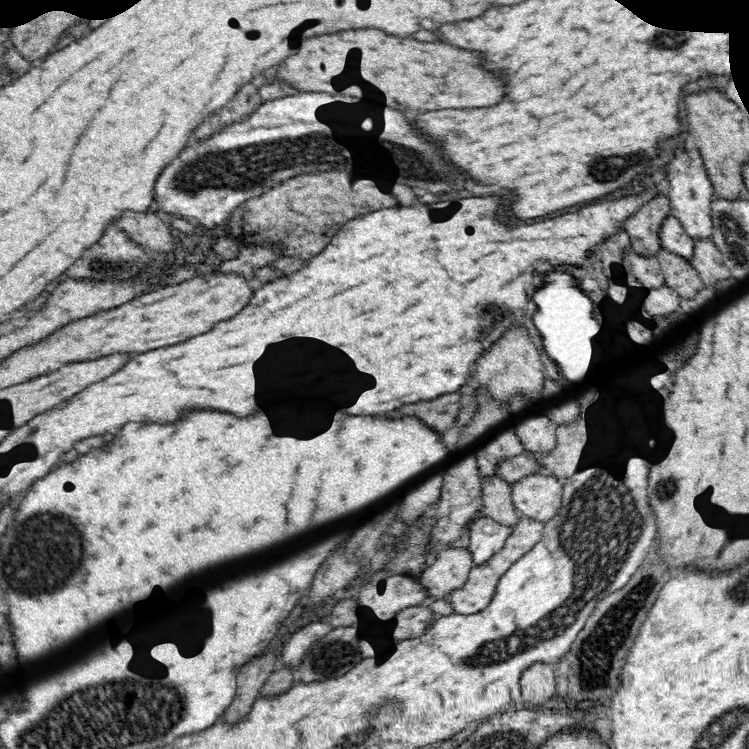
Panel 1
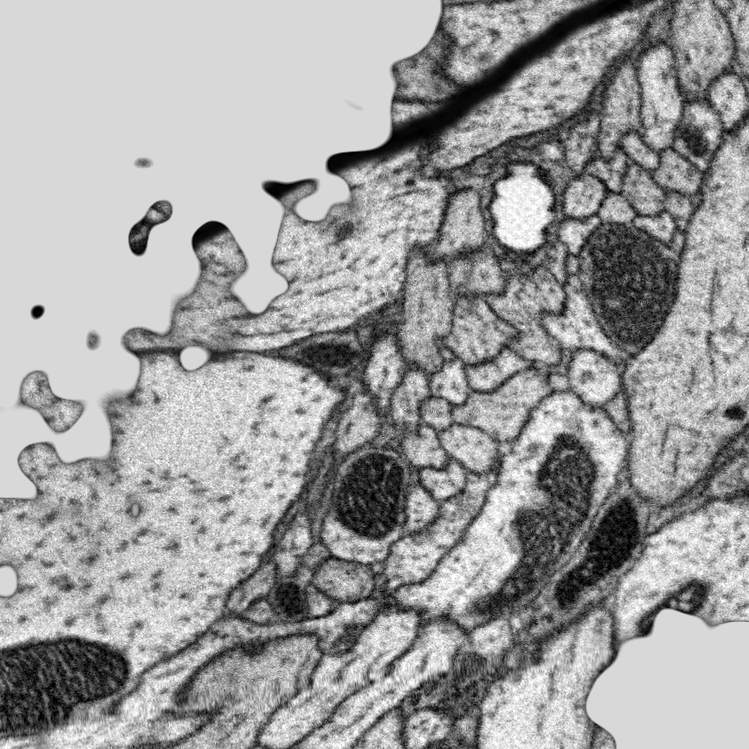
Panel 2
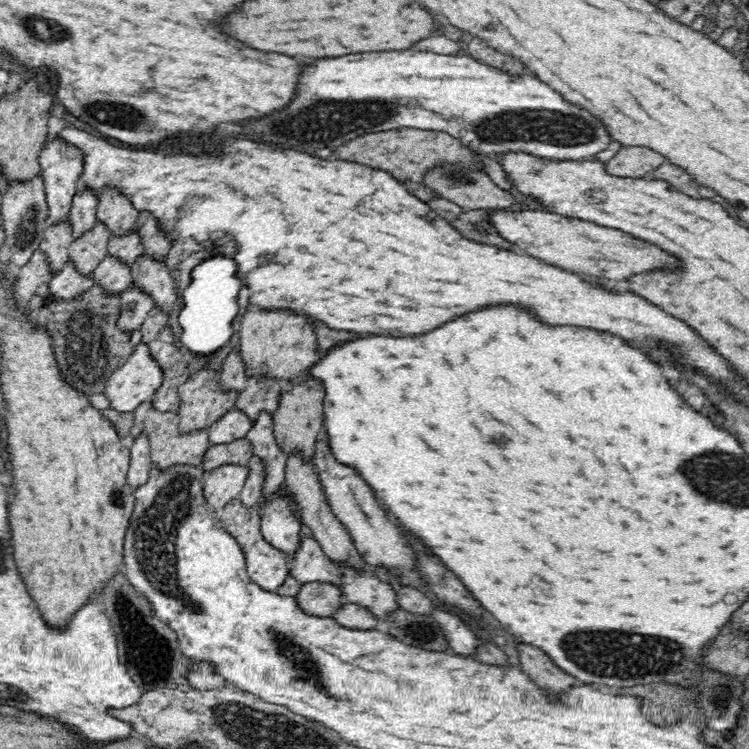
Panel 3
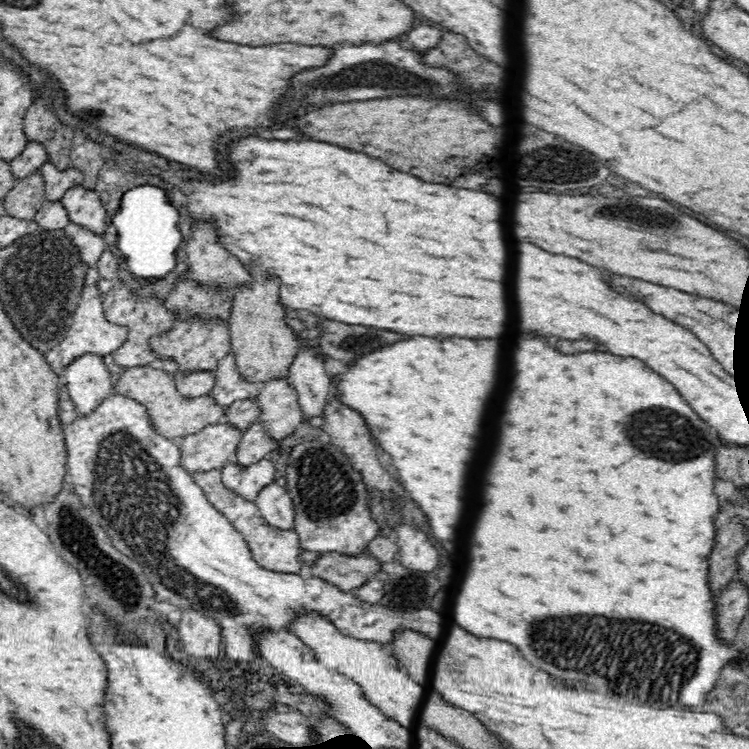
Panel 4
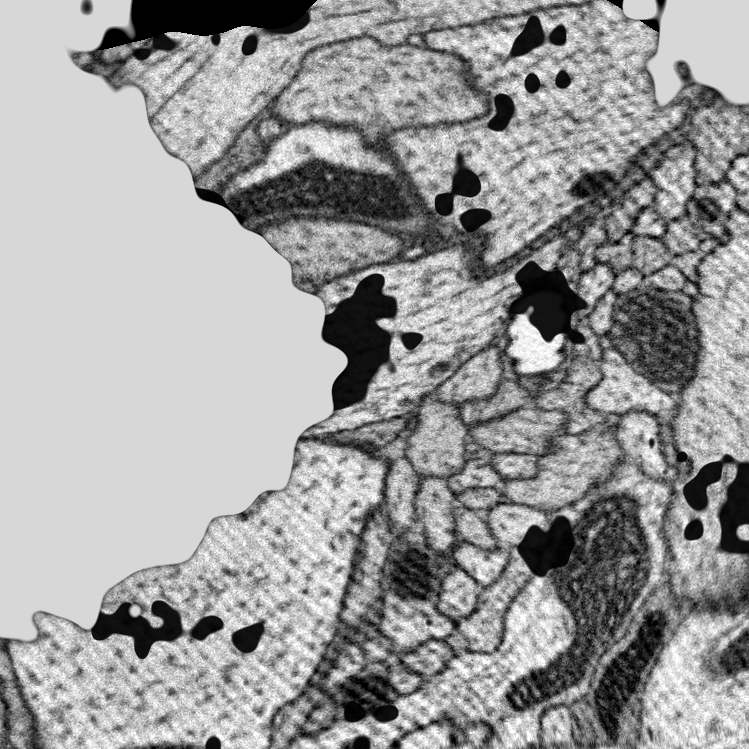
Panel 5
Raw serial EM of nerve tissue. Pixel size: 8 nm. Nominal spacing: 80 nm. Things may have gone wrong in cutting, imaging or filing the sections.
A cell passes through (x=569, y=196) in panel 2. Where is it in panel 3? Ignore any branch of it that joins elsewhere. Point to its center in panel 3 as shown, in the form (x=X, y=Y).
(x=152, y=279)

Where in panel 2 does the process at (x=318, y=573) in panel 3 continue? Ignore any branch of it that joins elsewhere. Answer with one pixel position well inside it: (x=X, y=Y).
(x=421, y=510)

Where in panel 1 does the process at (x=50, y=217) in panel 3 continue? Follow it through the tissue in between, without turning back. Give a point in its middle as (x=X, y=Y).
(x=691, y=187)

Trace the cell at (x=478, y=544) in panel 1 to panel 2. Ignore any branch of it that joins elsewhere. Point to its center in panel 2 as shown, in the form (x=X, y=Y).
(x=444, y=485)

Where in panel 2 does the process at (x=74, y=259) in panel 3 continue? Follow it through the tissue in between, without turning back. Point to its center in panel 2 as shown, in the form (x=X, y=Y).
(x=648, y=199)

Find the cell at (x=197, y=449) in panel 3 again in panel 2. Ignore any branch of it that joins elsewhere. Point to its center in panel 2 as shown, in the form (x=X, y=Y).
(x=503, y=417)

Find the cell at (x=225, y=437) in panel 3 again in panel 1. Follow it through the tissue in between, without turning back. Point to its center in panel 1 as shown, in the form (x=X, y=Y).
(x=536, y=433)

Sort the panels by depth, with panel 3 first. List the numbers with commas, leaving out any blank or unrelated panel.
3, 1, 5, 4, 2

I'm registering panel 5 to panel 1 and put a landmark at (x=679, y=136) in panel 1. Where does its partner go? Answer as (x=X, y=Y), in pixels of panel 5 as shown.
(x=682, y=146)

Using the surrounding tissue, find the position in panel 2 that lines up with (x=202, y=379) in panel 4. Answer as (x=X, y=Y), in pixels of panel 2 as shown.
(x=480, y=381)

